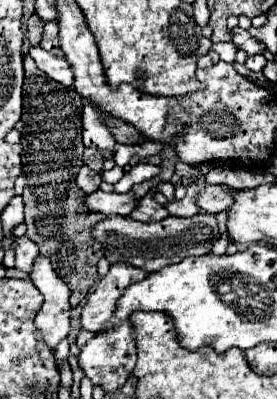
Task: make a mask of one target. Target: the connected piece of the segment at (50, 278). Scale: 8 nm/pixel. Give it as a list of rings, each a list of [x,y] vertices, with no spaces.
[[[36,257],[30,273],[32,283],[44,295],[44,305],[36,315],[36,327],[40,329],[46,345],[56,349],[62,337],[70,331],[70,289],[62,277],[56,275],[46,257]]]

